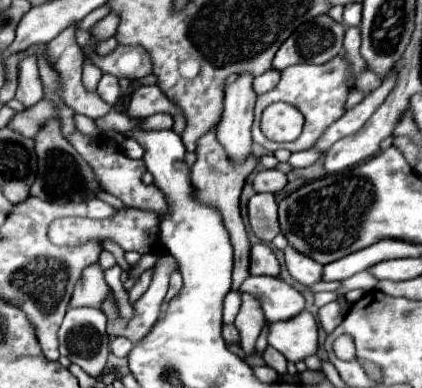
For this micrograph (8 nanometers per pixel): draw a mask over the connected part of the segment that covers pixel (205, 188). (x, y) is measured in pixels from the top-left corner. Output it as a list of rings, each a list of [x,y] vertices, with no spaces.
[[[210,129],[206,135],[202,135],[198,139],[198,147],[196,147],[196,163],[192,165],[192,183],[198,191],[198,197],[210,205],[214,205],[216,209],[220,209],[222,217],[224,217],[224,225],[230,233],[230,241],[234,247],[234,275],[232,275],[232,289],[238,291],[238,285],[250,275],[250,248],[251,244],[240,217],[240,207],[238,207],[238,199],[240,199],[240,191],[244,187],[246,177],[252,173],[252,169],[258,163],[258,157],[254,153],[250,153],[242,163],[234,163],[228,153],[224,151],[224,147],[218,143],[216,139],[216,129]]]

